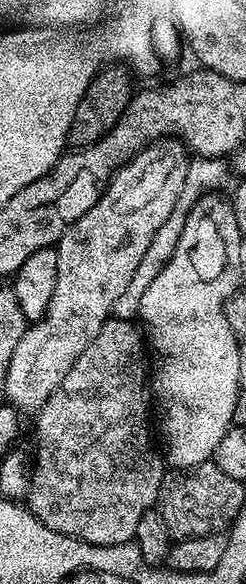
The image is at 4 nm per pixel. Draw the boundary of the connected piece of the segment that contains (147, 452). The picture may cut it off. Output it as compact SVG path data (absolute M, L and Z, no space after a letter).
M109 318L36 416L37 463L35 459L27 510L47 529L72 539L82 539L84 543L94 543L97 547L134 542L139 517L143 517L145 511L154 510L163 491L161 482L165 479L162 452L153 448L153 439L149 436L147 347L142 332L138 328L137 332L133 325L127 319Z

